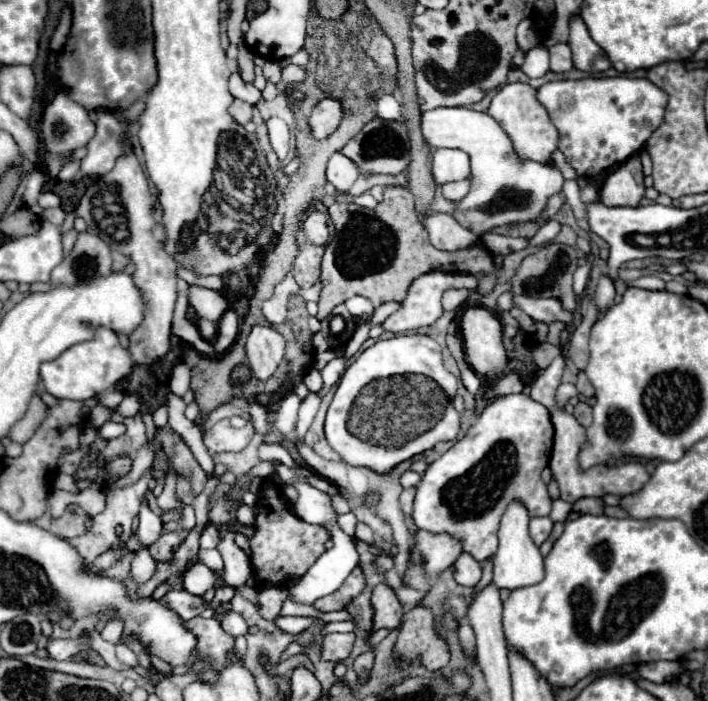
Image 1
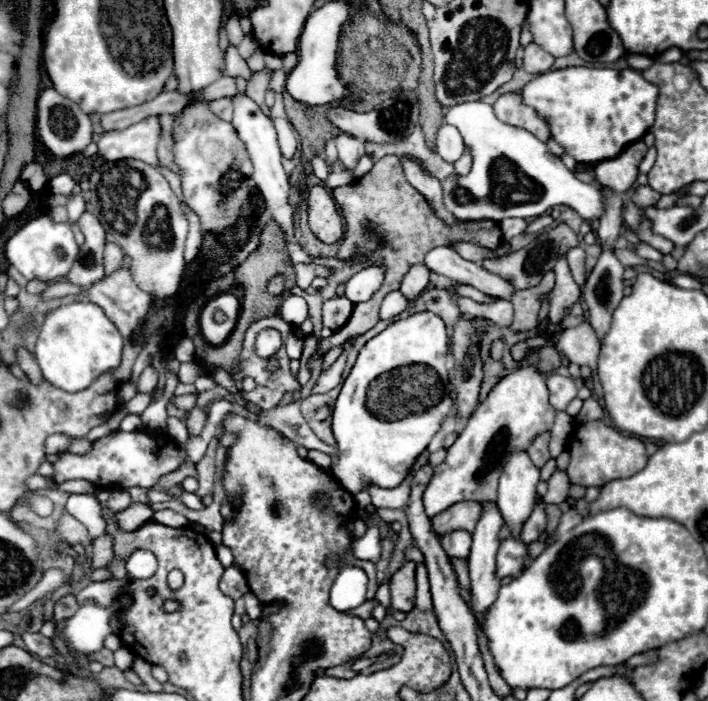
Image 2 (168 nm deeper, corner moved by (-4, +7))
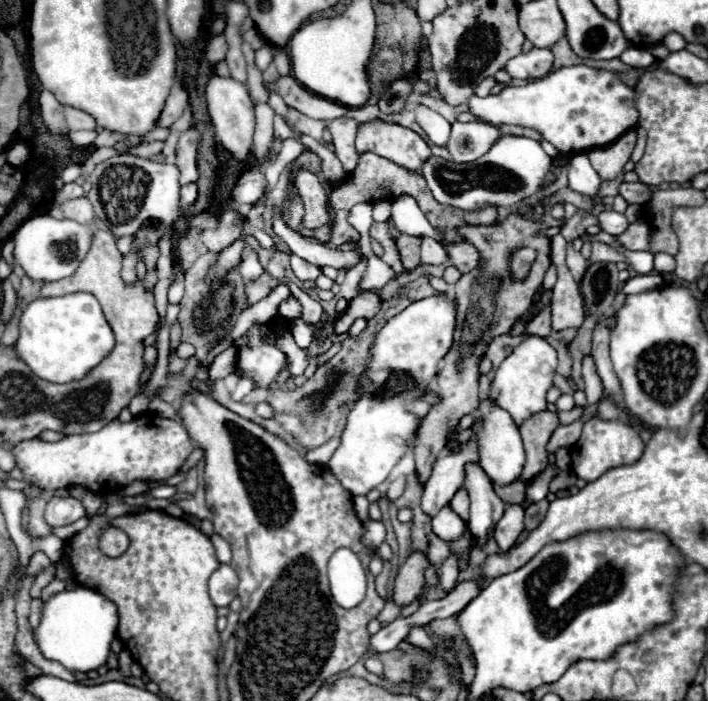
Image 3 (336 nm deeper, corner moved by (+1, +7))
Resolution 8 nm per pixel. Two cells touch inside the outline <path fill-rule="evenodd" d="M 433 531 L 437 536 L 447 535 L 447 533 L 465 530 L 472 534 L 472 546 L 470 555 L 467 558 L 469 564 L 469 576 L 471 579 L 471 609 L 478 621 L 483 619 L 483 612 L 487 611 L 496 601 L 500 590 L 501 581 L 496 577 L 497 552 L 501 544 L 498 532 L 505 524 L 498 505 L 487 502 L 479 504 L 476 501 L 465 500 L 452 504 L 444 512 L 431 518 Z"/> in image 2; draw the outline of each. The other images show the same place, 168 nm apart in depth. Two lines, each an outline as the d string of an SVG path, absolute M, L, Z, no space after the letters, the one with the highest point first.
M465 500L452 504L452 507L431 518L433 531L437 536L460 530L472 533L478 523L479 513L480 504L476 501Z
M491 502L480 504L479 519L474 532L471 533L472 546L467 558L471 579L471 609L478 621L483 619L483 612L487 611L496 601L500 590L501 581L496 577L496 560L501 544L498 532L500 532L503 524L505 522L497 504Z

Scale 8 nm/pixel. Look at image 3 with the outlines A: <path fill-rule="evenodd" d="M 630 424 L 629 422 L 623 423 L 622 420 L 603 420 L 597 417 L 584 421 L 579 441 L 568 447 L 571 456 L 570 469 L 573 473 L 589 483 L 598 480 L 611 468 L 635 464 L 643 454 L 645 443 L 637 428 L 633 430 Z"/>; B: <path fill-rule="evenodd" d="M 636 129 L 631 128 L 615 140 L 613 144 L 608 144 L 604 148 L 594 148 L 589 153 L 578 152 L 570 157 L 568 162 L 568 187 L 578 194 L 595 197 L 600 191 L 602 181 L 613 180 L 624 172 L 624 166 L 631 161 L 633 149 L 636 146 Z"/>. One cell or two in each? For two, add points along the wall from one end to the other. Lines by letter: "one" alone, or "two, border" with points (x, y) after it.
A: one
B: two, border (588, 153), (587, 158), (590, 161), (590, 165), (596, 171), (601, 181)

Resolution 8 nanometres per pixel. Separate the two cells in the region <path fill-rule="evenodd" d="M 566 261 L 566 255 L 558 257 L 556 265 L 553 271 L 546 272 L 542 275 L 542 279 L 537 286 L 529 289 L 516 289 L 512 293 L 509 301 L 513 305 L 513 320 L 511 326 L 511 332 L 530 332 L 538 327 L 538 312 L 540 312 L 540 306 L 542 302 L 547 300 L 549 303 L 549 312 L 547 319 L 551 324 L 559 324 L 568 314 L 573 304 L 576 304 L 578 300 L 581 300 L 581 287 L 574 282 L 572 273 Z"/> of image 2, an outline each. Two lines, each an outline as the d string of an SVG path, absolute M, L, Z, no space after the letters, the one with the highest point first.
M566 255L558 257L553 271L555 285L546 297L550 305L547 319L551 324L558 325L567 316L572 305L581 300L581 287L572 278Z
M549 271L542 275L537 286L529 289L516 289L509 301L513 305L511 332L530 332L538 327L538 312L547 294L555 285L555 272Z

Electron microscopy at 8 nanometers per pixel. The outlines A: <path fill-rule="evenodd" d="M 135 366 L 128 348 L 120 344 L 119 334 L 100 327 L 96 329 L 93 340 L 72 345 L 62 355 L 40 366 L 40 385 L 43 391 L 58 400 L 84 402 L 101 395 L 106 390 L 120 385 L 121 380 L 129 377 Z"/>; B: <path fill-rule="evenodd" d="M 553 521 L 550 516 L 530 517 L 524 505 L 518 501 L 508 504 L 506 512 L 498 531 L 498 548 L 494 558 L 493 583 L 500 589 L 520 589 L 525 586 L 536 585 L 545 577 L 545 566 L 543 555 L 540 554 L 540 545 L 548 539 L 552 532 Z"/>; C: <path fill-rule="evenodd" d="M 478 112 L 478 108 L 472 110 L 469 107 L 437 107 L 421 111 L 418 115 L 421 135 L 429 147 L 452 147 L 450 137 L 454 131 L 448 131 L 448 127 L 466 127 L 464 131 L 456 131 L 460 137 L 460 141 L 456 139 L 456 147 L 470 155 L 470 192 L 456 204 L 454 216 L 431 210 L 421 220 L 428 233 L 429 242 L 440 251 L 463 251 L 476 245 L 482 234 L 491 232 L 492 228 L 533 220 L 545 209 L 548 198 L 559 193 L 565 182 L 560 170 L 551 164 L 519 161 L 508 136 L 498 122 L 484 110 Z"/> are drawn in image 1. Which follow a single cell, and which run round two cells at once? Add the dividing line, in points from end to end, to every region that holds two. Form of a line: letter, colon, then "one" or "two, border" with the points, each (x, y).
A: one
B: two, border (531, 517), (528, 521), (529, 536), (538, 548)
C: two, border (452, 216), (462, 226), (480, 236)

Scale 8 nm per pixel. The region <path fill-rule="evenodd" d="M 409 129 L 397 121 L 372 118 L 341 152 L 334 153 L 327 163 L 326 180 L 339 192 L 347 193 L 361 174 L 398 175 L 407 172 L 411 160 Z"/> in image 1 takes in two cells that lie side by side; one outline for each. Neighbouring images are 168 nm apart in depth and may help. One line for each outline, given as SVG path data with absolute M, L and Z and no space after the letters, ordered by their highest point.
M372 118L341 152L358 166L361 174L395 176L407 172L411 160L410 150L409 129L405 124Z
M342 152L332 155L327 163L326 180L339 192L347 193L361 175L356 164L344 156Z

